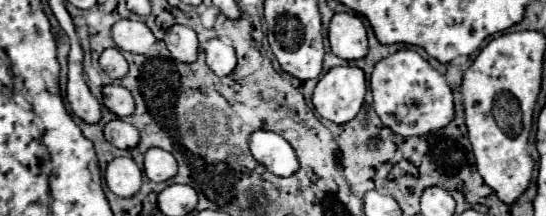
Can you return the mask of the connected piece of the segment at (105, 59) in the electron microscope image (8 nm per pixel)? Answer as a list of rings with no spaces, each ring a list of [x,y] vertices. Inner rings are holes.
[[[113,47],[113,49],[105,49],[105,51],[101,53],[99,63],[101,63],[101,69],[103,69],[111,79],[121,79],[121,77],[125,77],[127,71],[129,71],[129,65],[127,65],[123,53],[121,53],[119,49],[115,49],[115,47]]]

